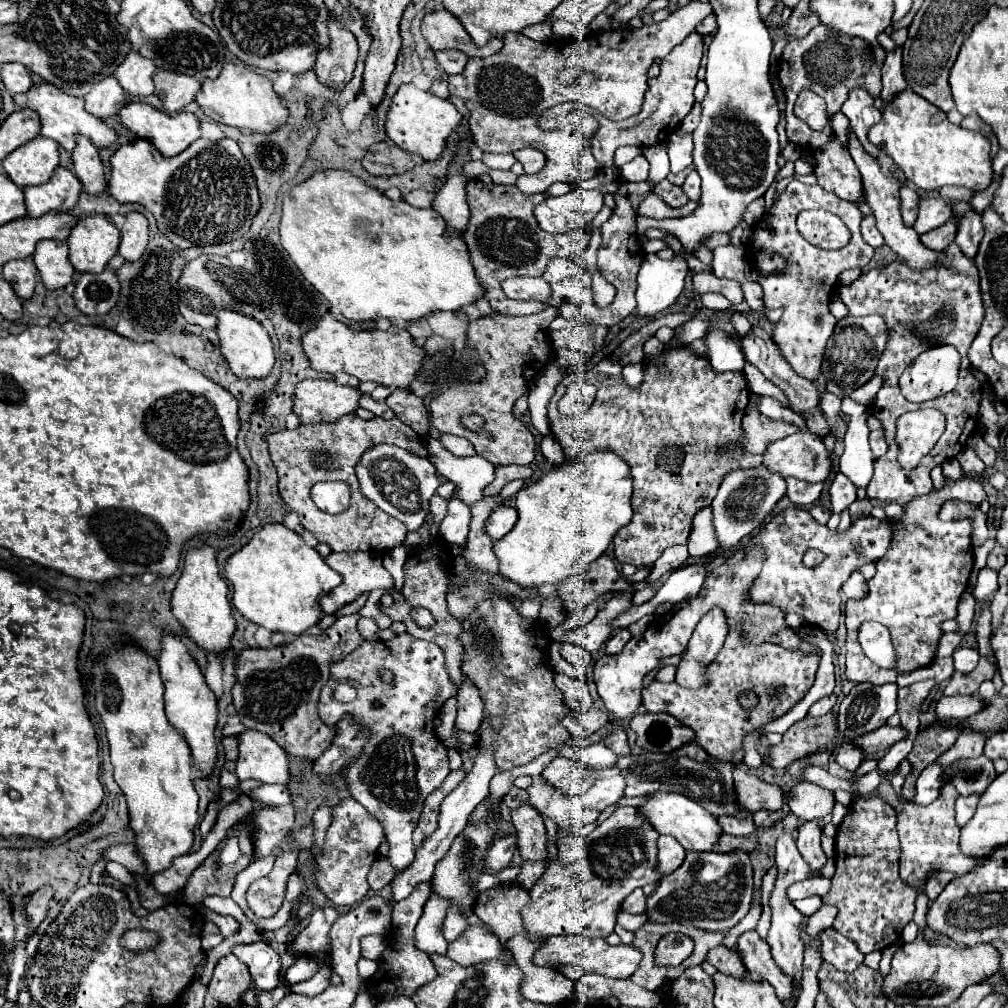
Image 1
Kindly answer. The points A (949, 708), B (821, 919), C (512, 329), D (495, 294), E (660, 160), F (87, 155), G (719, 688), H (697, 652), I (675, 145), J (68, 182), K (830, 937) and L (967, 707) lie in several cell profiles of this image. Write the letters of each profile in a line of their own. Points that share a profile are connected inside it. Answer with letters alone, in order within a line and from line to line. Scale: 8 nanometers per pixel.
A L
B
C
D
E
F
G
H
I
J
K

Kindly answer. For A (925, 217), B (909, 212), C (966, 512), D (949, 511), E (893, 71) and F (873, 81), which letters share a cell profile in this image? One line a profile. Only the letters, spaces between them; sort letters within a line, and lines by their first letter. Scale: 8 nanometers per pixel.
A
B
C D
E
F

